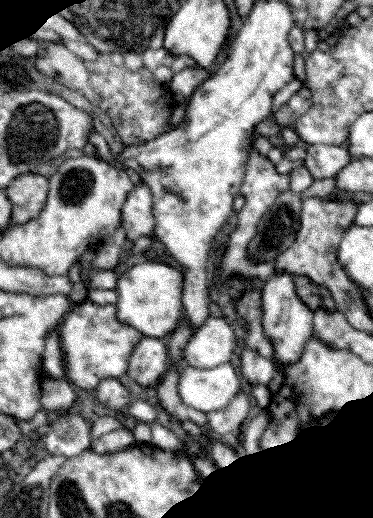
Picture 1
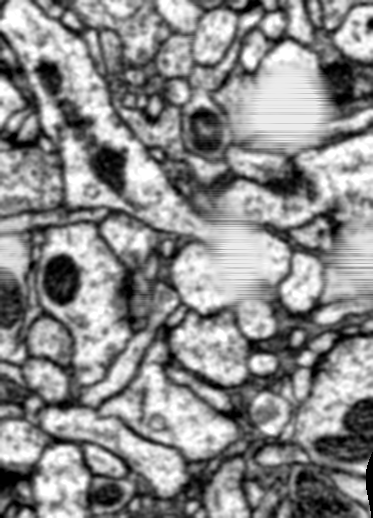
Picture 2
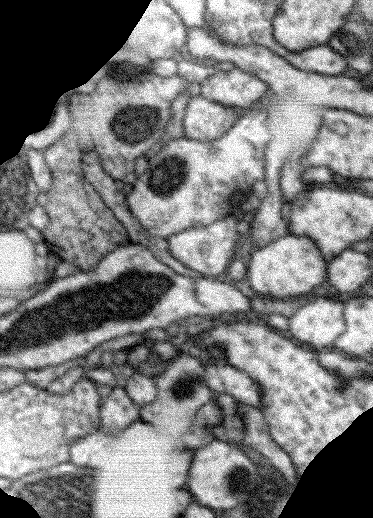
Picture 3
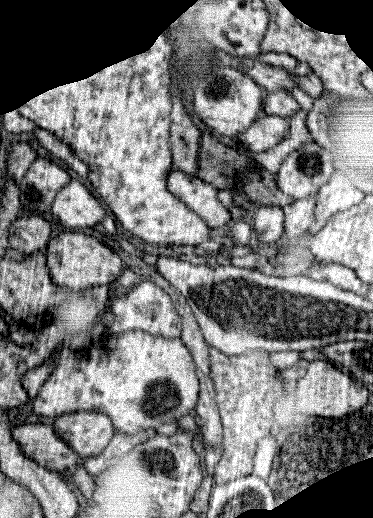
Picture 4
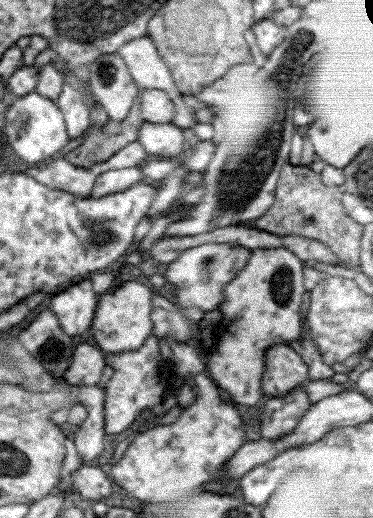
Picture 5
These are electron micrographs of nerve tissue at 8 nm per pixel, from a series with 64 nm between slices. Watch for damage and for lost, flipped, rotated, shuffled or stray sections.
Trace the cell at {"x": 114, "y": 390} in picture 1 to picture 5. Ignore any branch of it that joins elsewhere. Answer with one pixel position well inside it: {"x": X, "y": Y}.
{"x": 77, "y": 416}

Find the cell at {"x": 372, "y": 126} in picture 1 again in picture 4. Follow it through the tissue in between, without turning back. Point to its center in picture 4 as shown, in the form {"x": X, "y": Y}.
{"x": 337, "y": 195}

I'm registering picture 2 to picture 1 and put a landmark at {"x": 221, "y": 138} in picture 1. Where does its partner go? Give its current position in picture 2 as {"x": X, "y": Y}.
{"x": 98, "y": 134}

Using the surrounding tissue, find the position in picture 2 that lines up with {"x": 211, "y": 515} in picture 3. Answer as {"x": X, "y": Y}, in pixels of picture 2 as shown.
{"x": 309, "y": 45}

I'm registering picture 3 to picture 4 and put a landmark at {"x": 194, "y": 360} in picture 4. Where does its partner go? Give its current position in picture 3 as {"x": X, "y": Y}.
{"x": 144, "y": 228}

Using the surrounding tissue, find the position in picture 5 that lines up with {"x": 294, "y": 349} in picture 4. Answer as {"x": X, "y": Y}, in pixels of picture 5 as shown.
{"x": 290, "y": 142}

